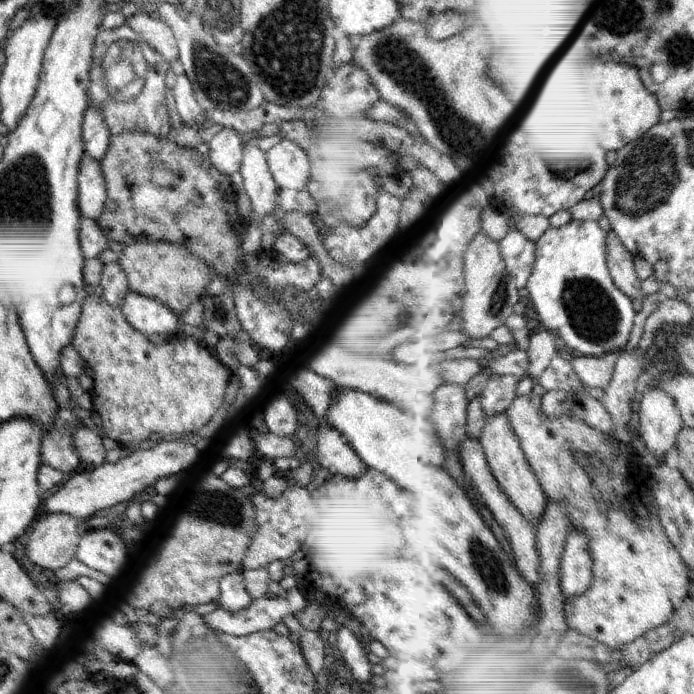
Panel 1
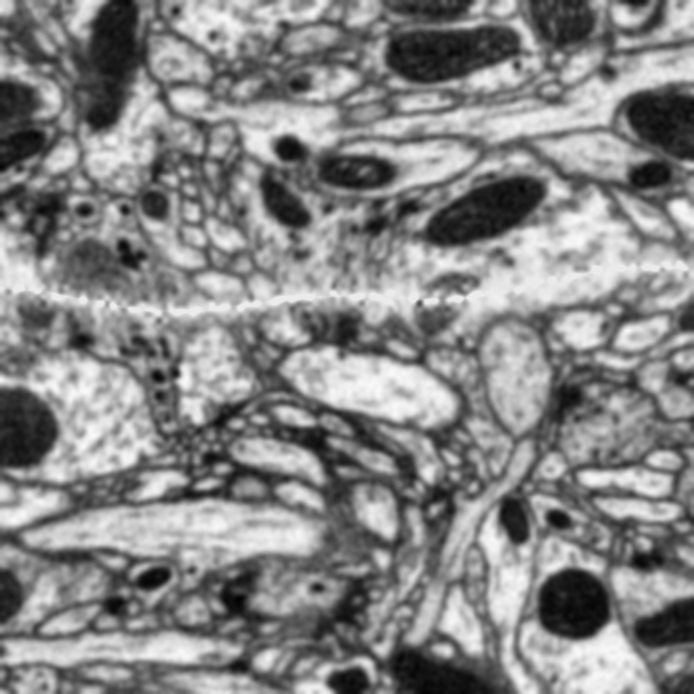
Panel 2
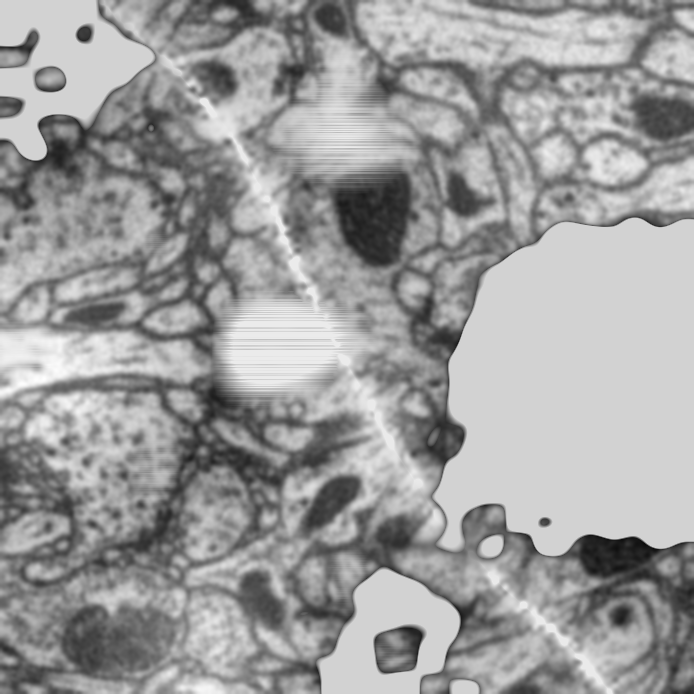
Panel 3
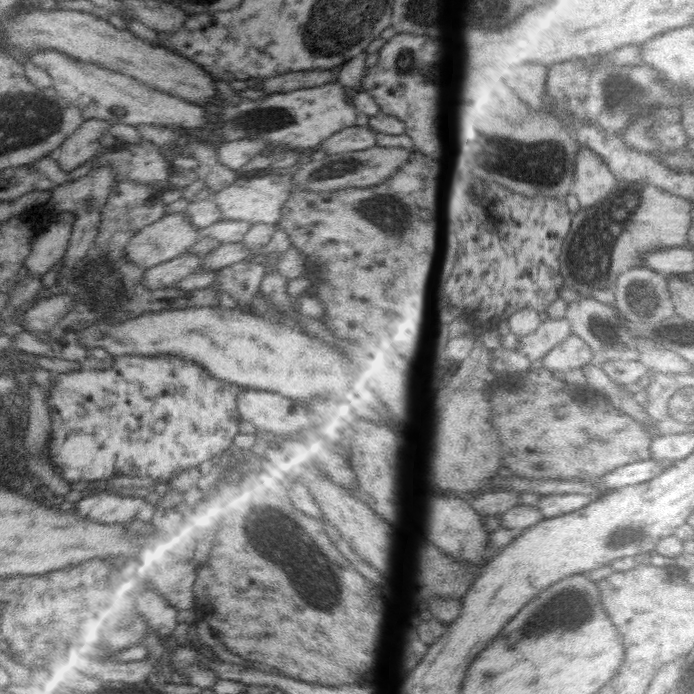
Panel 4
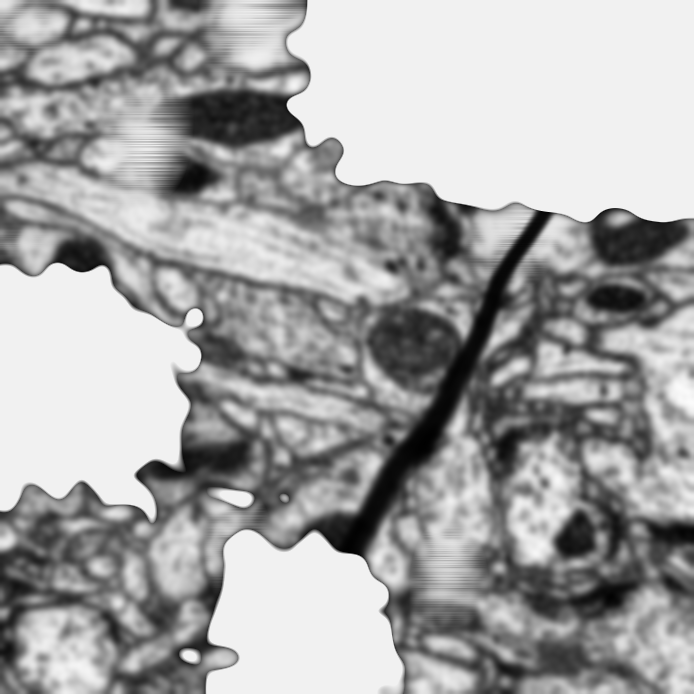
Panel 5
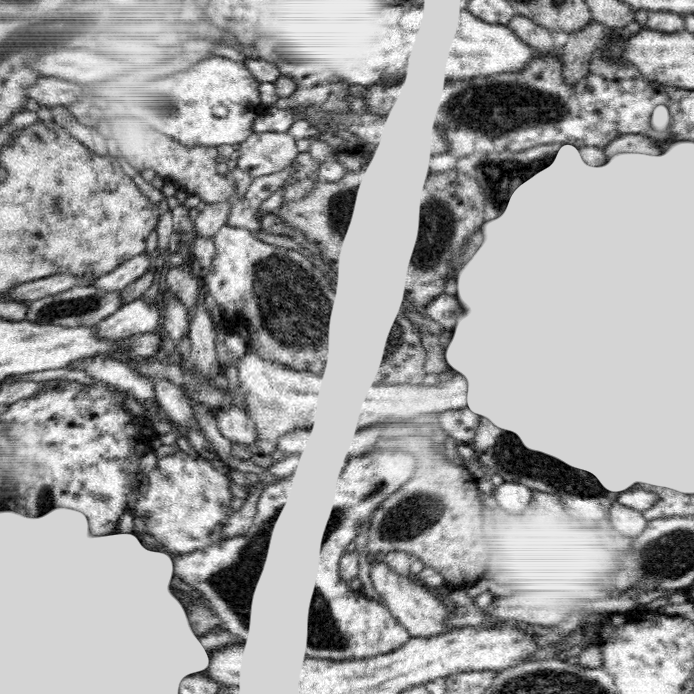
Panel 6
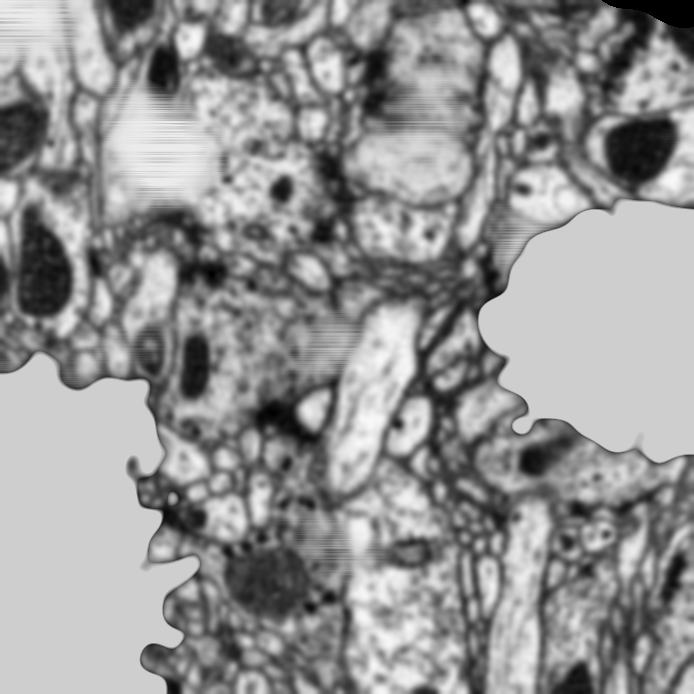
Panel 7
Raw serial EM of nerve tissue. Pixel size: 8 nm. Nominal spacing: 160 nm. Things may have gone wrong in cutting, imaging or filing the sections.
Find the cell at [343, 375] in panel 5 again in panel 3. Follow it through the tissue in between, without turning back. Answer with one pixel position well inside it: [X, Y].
[467, 288]

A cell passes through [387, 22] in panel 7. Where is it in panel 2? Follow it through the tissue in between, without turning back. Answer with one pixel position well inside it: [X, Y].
[653, 376]

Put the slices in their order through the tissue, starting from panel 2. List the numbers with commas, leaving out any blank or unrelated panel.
2, 7, 4, 1, 3, 6, 5

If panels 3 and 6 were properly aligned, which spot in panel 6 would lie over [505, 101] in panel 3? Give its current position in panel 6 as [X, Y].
[547, 116]

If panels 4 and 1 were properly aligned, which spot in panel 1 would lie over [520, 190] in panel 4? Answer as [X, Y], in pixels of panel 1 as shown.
[393, 92]

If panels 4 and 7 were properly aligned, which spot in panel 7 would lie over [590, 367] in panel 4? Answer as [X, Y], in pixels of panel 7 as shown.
[347, 57]

